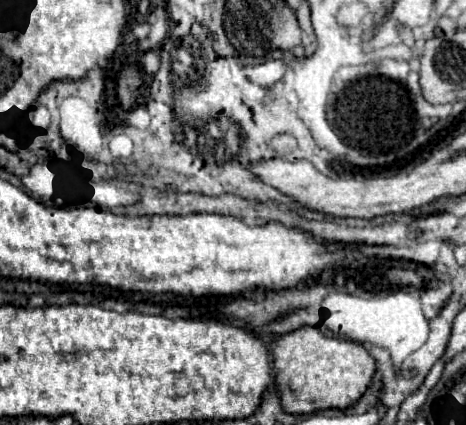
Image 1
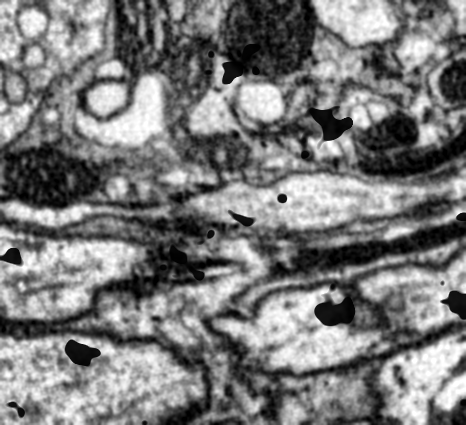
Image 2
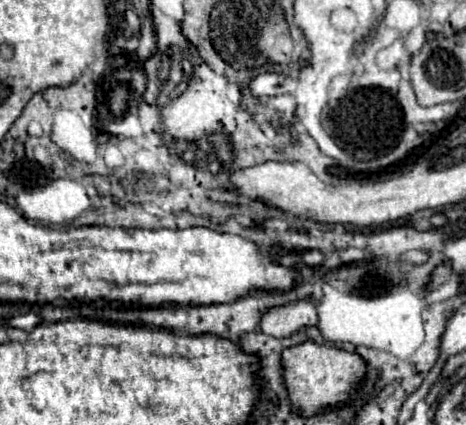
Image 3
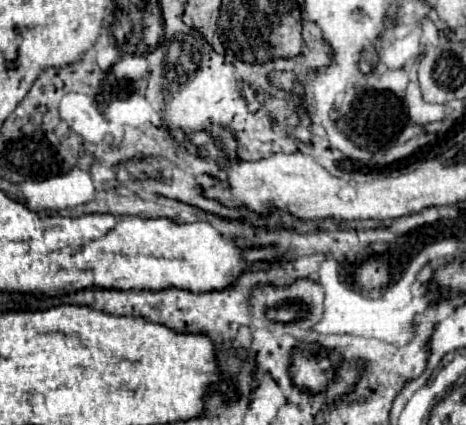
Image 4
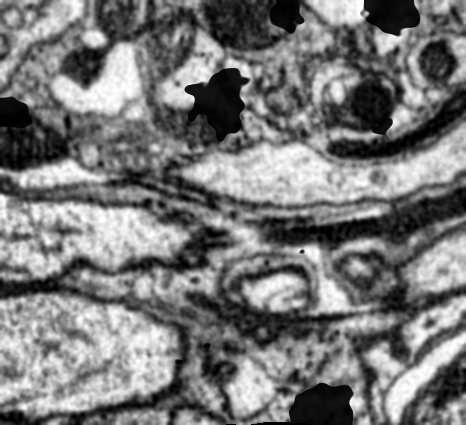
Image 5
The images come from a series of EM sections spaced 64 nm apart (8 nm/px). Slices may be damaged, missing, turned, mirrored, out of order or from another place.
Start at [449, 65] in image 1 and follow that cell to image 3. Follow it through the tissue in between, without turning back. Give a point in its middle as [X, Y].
[442, 72]

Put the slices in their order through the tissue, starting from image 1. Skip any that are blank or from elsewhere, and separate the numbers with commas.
1, 3, 4, 5, 2

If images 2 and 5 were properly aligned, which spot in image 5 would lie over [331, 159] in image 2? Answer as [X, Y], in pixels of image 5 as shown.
[306, 136]

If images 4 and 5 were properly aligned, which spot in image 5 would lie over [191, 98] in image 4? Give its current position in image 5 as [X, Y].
[180, 80]

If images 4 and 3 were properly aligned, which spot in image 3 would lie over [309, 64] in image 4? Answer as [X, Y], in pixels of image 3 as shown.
[300, 71]

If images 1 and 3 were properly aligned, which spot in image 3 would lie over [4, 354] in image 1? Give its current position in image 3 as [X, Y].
[6, 371]

